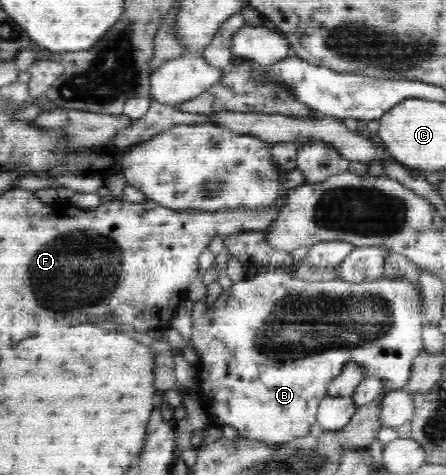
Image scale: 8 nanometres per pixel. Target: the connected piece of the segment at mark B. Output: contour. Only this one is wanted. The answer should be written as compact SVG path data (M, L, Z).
M267 266L265 271L257 273L252 278L237 281L227 291L223 291L212 306L207 307L207 312L203 317L197 318L193 323L192 343L199 357L198 366L200 369L197 374L197 387L202 389L201 400L212 418L212 423L219 427L233 425L239 435L243 436L243 439L254 441L254 443L285 444L294 438L303 437L309 434L311 425L315 423L316 413L321 401L327 396L326 389L330 381L343 371L343 367L349 361L361 362L365 375L376 375L378 378L392 381L397 389L406 389L410 381L411 366L415 357L423 349L422 330L425 325L423 307L422 291L407 277L397 277L397 279L381 277L375 281L357 283L343 282L343 280L337 279L305 282L293 278L290 271L283 267Z

